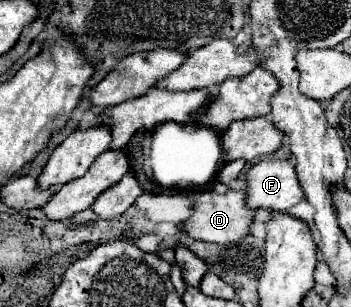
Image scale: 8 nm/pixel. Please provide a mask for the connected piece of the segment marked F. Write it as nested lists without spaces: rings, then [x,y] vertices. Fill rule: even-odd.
[[[262,160],[246,170],[246,204],[252,210],[266,208],[286,212],[300,200],[304,192],[290,160]]]

